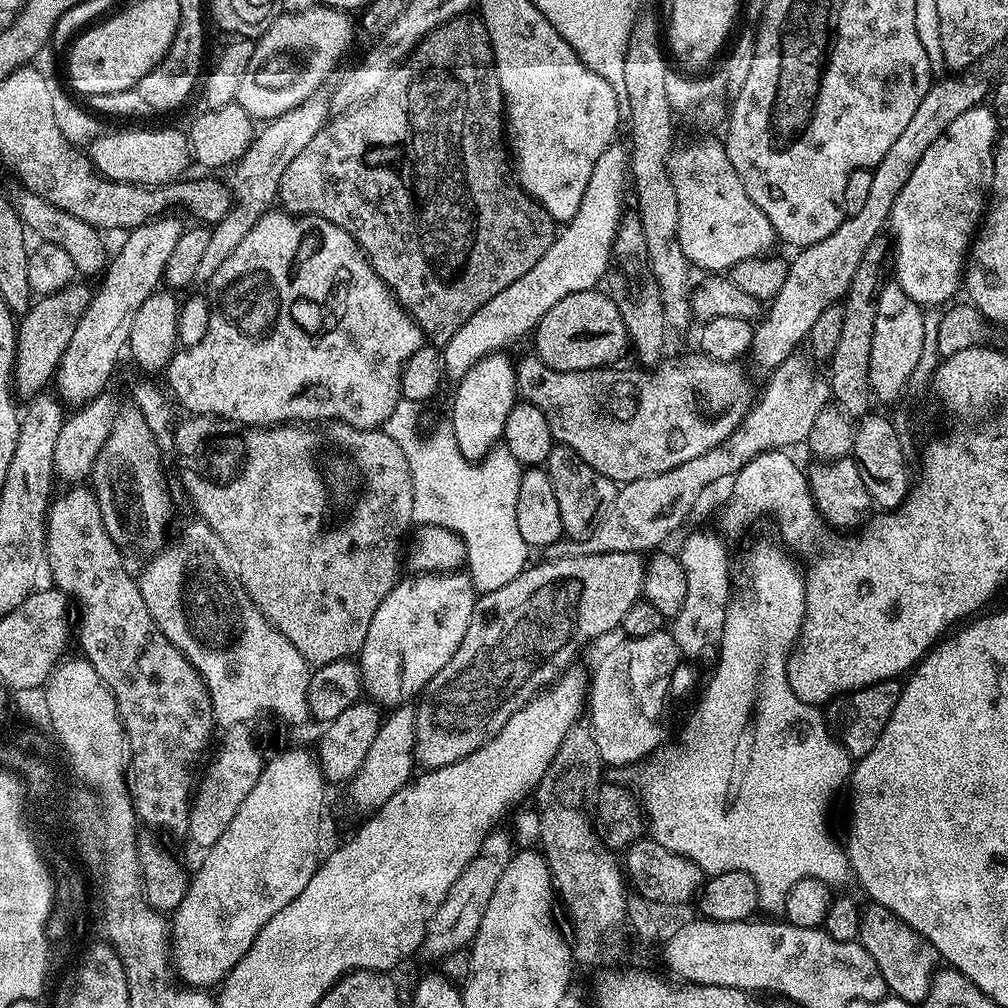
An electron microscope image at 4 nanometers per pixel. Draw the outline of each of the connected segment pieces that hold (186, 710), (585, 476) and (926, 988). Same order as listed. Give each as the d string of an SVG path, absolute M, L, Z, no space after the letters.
M84 486L69 487L72 488L69 492L61 496L59 493L48 505L48 529L44 547L46 572L52 575L51 583L71 603L72 600L76 603L80 611L80 625L77 628L75 625L75 639L76 636L80 639L83 659L88 660L94 670L98 670L98 678L102 678L116 703L116 713L120 716L120 725L124 727L127 748L128 795L132 797L132 806L136 809L139 823L149 824L160 832L184 834L188 831L194 785L202 764L200 755L209 751L214 740L214 717L208 689L192 663L168 641L166 634L160 632L154 618L150 618L150 610L146 610L146 602L142 602L137 577L128 573L124 556L120 553L123 552L121 545L110 538L106 522L102 522L102 510L98 506L95 491L80 487Z
M567 446L552 447L546 471L550 478L550 486L554 486L554 494L558 497L564 536L568 540L585 540L596 529L606 509L616 501L616 481L598 474L598 470L590 466L590 462L582 462L576 451Z
M869 903L860 914L860 935L858 943L867 950L870 958L878 962L878 970L882 970L882 978L886 978L889 993L910 1006L923 1005L931 990L932 979L941 967L940 951L918 934L902 918L898 918L881 904Z

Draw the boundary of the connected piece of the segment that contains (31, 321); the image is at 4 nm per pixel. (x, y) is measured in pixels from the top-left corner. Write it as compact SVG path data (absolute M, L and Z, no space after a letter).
M73 282L49 296L40 296L19 321L14 388L24 398L31 398L49 387L48 379L52 380L57 373L62 354L66 354L70 338L74 338L76 321L82 318L82 314L86 314L90 306L93 289L80 283L84 282Z

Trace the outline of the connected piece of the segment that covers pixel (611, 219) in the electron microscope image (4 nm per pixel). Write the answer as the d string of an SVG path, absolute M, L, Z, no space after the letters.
M613 142L609 148L602 150L598 162L594 162L594 174L590 174L590 182L586 182L586 194L582 194L582 206L578 206L578 214L574 214L574 218L567 221L557 231L556 239L552 241L550 250L546 250L546 254L542 254L542 258L538 262L534 262L534 266L530 266L530 270L526 270L526 274L522 274L522 278L518 278L518 282L510 282L510 286L506 286L506 290L502 290L502 294L494 294L494 298L490 298L490 302L486 302L486 306L474 310L474 314L470 314L470 318L466 318L466 322L458 330L458 334L454 334L454 338L450 338L450 342L443 345L442 368L447 375L449 372L453 378L462 377L480 360L508 350L504 348L518 343L527 332L529 335L542 318L542 314L546 314L546 310L550 310L550 306L562 302L562 298L566 298L566 294L596 288L599 280L603 276L605 279L609 275L610 265L613 263L612 248L615 246L616 234L626 212L624 191L627 188L629 191L630 152L625 145L623 148L620 142Z

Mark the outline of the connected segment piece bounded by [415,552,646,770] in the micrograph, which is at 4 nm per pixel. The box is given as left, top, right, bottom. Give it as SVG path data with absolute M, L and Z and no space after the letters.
M599 552L598 554L582 554L581 556L561 554L557 560L548 560L545 564L534 564L525 567L524 571L518 574L518 578L514 578L514 582L506 582L506 586L501 586L498 590L477 595L476 605L470 614L470 622L466 626L466 634L462 638L458 650L454 650L454 658L450 658L450 662L446 662L446 666L442 666L442 670L438 670L438 674L434 674L432 681L424 687L422 699L415 705L415 759L420 764L424 763L423 767L425 769L431 770L442 766L450 766L454 762L466 758L471 752L476 752L488 740L493 740L506 726L506 722L510 722L510 718L514 718L514 714L518 714L518 710L522 710L529 700L533 700L534 697L539 696L549 686L555 684L565 672L575 665L572 663L575 662L576 655L591 640L596 640L599 636L606 635L607 632L613 631L615 633L620 627L622 618L626 618L626 612L636 604L637 600L641 599L644 591L646 560L638 552Z

